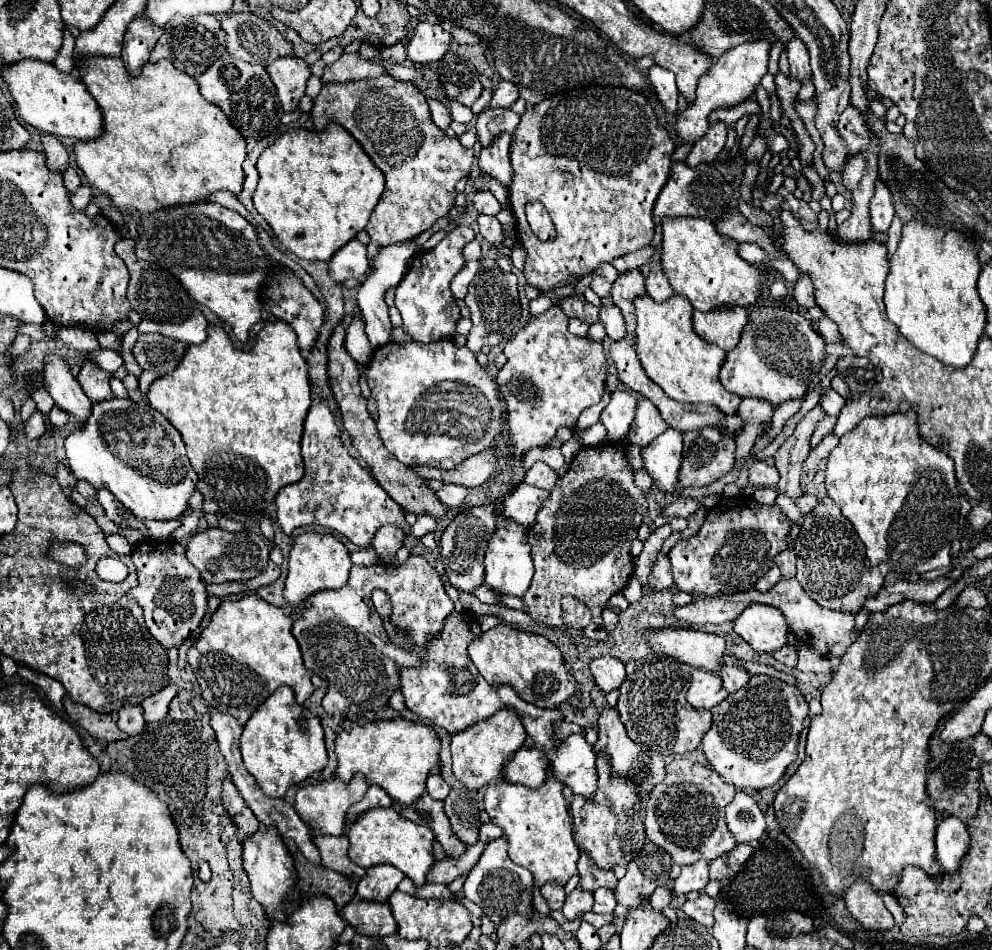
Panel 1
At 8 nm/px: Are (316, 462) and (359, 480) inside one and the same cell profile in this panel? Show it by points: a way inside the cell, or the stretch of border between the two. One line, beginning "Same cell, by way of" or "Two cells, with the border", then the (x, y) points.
Same cell, by way of (352, 463)

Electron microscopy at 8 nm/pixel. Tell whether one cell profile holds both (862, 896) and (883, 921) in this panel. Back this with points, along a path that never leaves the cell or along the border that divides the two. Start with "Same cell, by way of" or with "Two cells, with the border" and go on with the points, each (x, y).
Same cell, by way of (871, 909)

